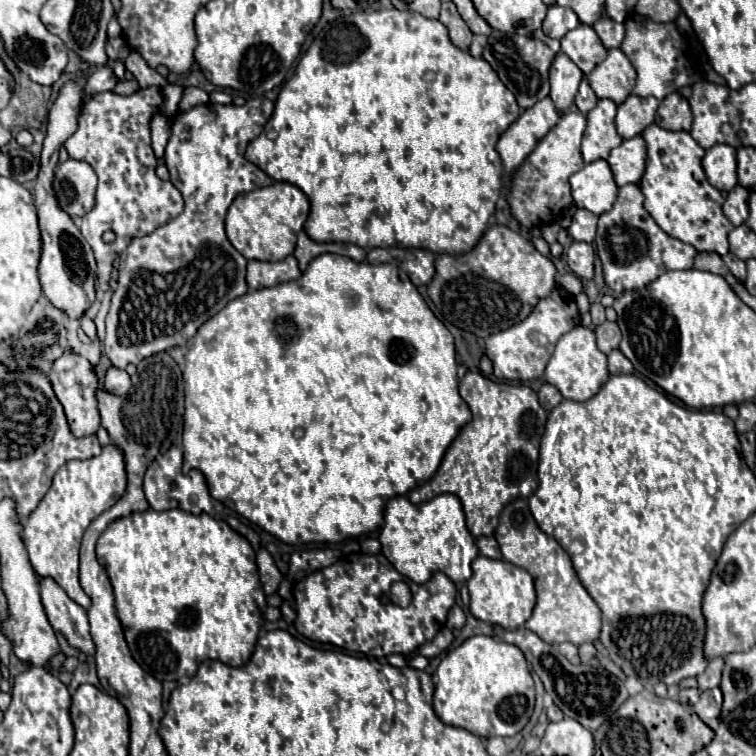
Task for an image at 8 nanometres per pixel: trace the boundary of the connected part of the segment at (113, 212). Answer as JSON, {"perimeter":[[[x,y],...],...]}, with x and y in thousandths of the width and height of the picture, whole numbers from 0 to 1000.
{"perimeter":[[[197,114],[189,119],[181,119],[173,127],[157,127],[152,122],[134,122],[126,124],[115,140],[110,143],[104,153],[104,172],[89,183],[86,196],[94,209],[104,209],[110,214],[118,214],[131,235],[128,254],[126,254],[126,272],[120,280],[115,280],[107,288],[107,310],[110,315],[120,323],[128,344],[128,376],[134,384],[144,384],[144,370],[147,370],[147,357],[149,357],[149,344],[165,328],[173,323],[176,315],[187,315],[216,299],[218,294],[229,291],[242,280],[242,259],[239,254],[226,243],[216,241],[208,235],[205,222],[208,222],[208,209],[200,196],[200,172],[197,161],[200,156],[213,146],[216,138],[216,124],[213,116]]]}

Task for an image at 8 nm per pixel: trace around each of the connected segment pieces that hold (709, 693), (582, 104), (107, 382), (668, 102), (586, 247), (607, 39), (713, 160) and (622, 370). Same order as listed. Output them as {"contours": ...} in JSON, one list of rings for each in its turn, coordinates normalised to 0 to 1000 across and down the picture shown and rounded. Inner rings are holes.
{"contours":[[[[948,909],[946,913],[933,913],[925,923],[925,929],[917,934],[917,939],[938,963],[946,966],[951,960],[955,930],[956,919],[952,910]]],[[[771,103],[769,114],[766,114],[766,124],[763,124],[763,130],[761,130],[761,140],[763,140],[771,151],[776,151],[779,146],[787,143],[787,138],[790,138],[790,127],[787,127],[787,122],[782,119],[776,103]]],[[[144,487],[139,500],[136,500],[136,511],[142,519],[147,519],[152,524],[165,524],[173,513],[173,500],[160,487]]],[[[898,122],[885,124],[872,138],[866,164],[880,172],[906,172],[909,175],[917,164],[917,153],[914,153],[914,143],[911,143],[909,130],[903,130]]],[[[758,320],[753,325],[753,354],[766,368],[784,368],[787,331],[776,320]]],[[[795,21],[787,32],[784,32],[784,40],[790,42],[790,48],[795,50],[798,61],[800,63],[819,63],[824,50],[827,50],[827,37],[824,32],[808,26],[806,21]]],[[[946,190],[930,206],[930,225],[935,238],[948,251],[964,254],[975,246],[975,212],[972,196],[964,190]]],[[[811,463],[806,471],[806,492],[808,495],[835,495],[837,484],[821,463]]]]}

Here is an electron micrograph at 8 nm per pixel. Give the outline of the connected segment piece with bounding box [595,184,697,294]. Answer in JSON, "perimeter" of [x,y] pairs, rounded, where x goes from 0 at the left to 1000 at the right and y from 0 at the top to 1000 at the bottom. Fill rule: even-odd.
{"perimeter":[[[843,243],[819,249],[811,275],[792,286],[787,328],[798,349],[798,368],[813,389],[853,381],[882,357],[911,357],[922,336],[914,323],[888,315],[866,296],[866,291],[851,275],[851,257]]]}

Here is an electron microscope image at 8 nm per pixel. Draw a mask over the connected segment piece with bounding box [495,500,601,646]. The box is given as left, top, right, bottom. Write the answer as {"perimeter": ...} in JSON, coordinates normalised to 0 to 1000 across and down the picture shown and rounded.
{"perimeter":[[[681,661],[665,672],[655,712],[665,738],[687,751],[694,751],[708,767],[710,799],[705,804],[705,815],[694,823],[694,831],[705,833],[724,852],[758,849],[761,854],[769,854],[774,849],[787,849],[795,836],[795,807],[766,770],[753,733],[737,720],[734,712],[724,709],[710,696],[694,661]]]}

